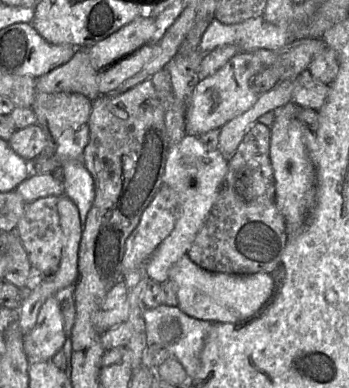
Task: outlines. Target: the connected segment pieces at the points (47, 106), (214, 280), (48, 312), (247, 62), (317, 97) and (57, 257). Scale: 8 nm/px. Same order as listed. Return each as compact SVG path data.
M36 93L31 108L47 139L41 156L55 155L58 139L65 130L77 129L88 123L92 104L91 99L80 93Z
M183 255L171 267L169 279L177 286L178 307L190 317L213 323L233 323L247 320L259 313L270 301L275 281L272 274L227 274L210 272Z
M55 296L42 305L36 323L24 336L24 350L30 361L47 361L63 348L66 341L64 320Z
M240 51L215 73L201 79L194 89L186 114L186 134L200 137L210 130L220 129L250 109L259 96L252 89L251 80L263 68L264 65L253 51Z
M307 69L297 77L297 87L294 90L292 102L299 107L318 111L326 102L329 91L330 86L314 79Z
M50 195L26 204L16 226L16 233L28 254L31 266L40 270L44 277L57 271L62 257L63 232L57 208L58 199L58 196Z

